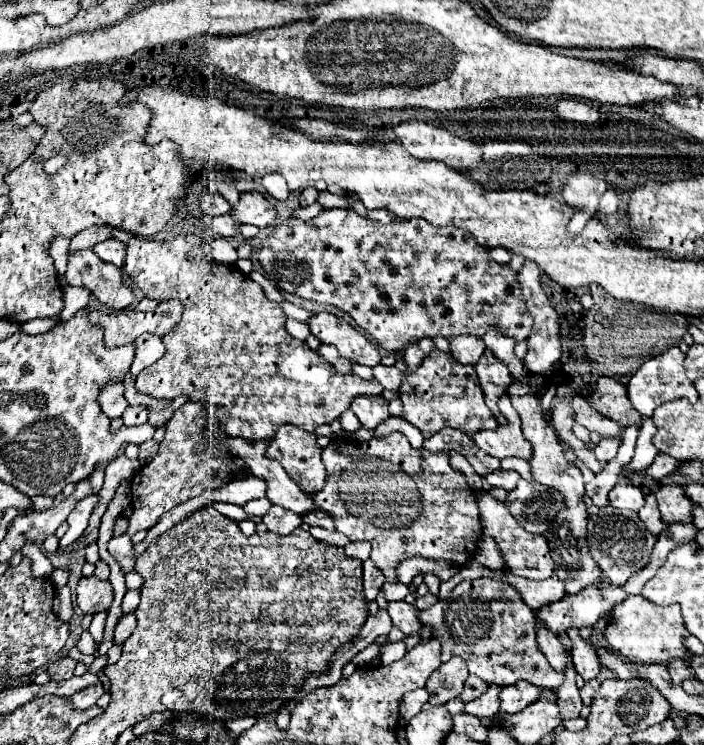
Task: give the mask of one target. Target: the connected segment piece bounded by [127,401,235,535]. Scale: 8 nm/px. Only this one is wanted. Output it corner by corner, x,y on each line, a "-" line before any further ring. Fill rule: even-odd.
187,401
181,409
175,411
171,421
167,423
165,437
159,443
157,455
131,479
133,513
129,517
127,535
151,529
165,511
173,509
175,505
191,497
205,493
207,489
223,487
229,481
231,471
225,465
233,463
235,457
223,453
223,449
207,449
207,453
195,453
195,445
203,441
203,429
217,429
219,433
223,433
223,427
211,419
219,411
227,413
227,407
207,407
205,403
199,401

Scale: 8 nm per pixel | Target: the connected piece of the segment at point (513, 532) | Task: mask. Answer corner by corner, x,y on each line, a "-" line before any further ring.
479,491
477,499
479,499
479,511
481,511
481,521
483,521
485,533
495,537
499,551
503,553
503,561
507,561
507,573
527,577
527,579
549,579
549,577
553,577
555,575
555,563
551,561
547,539
543,535
527,533
515,521
515,517
511,517
507,505
495,501
487,491

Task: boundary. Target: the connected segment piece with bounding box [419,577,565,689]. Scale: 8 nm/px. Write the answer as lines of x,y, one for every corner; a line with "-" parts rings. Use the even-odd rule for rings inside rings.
475,579
461,581
447,599
437,601
433,607
419,611
423,625
435,629
443,651
441,661
449,661
451,655
463,657
467,661
469,673
475,673
485,683
515,685
517,681
529,681
539,687
557,689
563,685
565,675
551,669
535,641
535,615
523,603
521,595
507,583
495,579
-
545,661
545,677
541,677
541,667

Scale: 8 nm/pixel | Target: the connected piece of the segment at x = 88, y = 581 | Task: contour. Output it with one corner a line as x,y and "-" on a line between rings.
81,577
77,583
77,605
83,613
107,611
113,603
113,587
97,577

